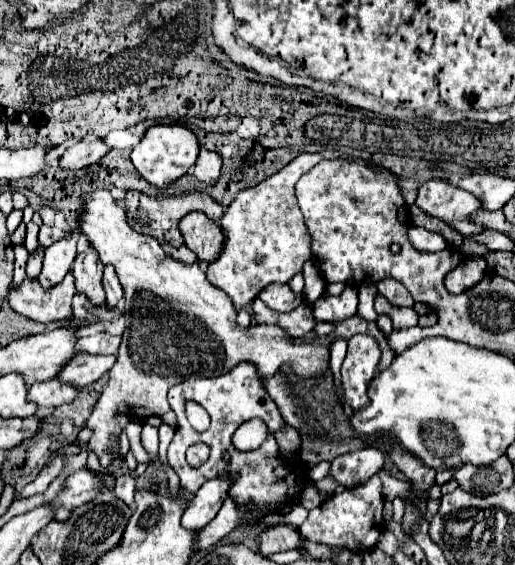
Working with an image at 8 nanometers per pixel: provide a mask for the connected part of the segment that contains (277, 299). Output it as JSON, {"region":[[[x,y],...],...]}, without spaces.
{"region":[[[270,284],[260,292],[258,298],[276,312],[290,312],[304,302],[302,294],[294,294],[288,284]]]}

